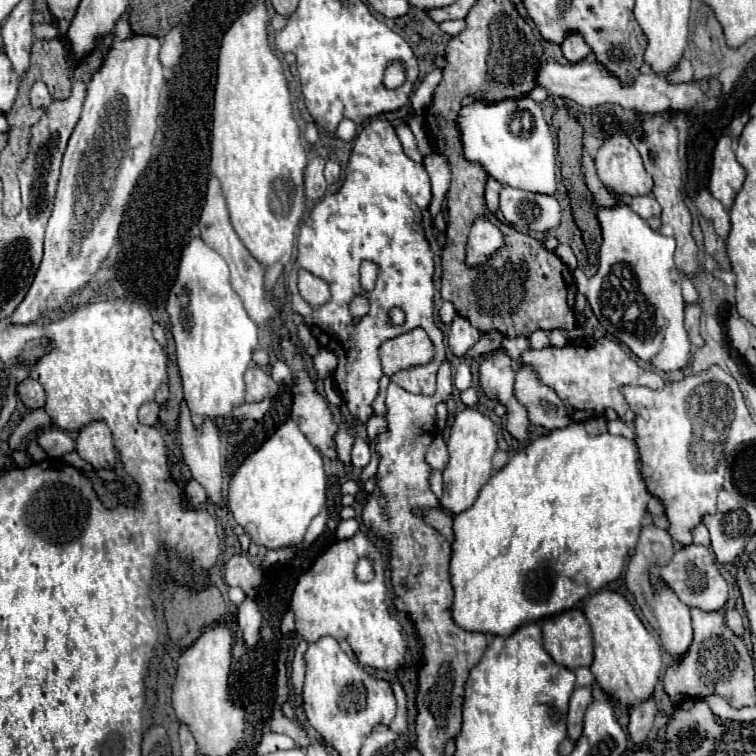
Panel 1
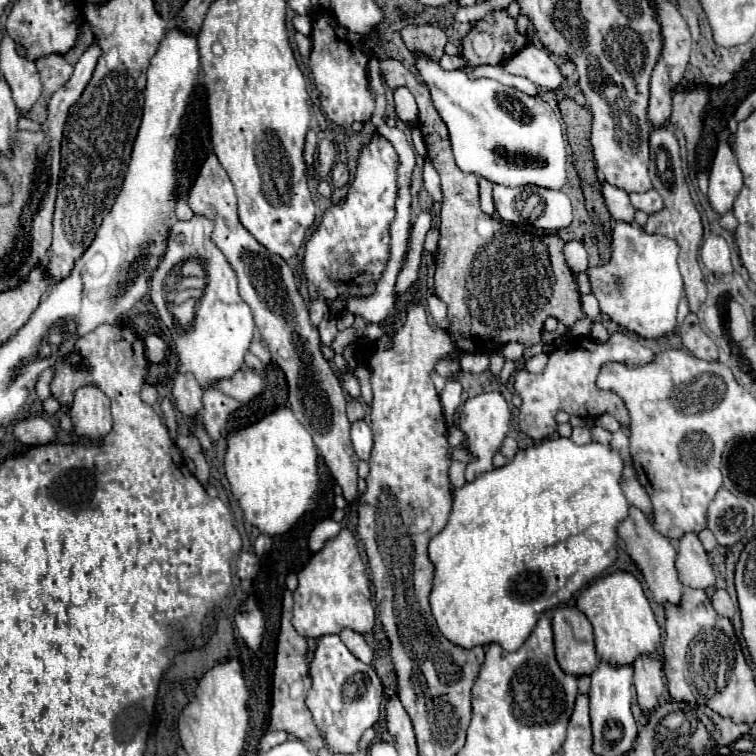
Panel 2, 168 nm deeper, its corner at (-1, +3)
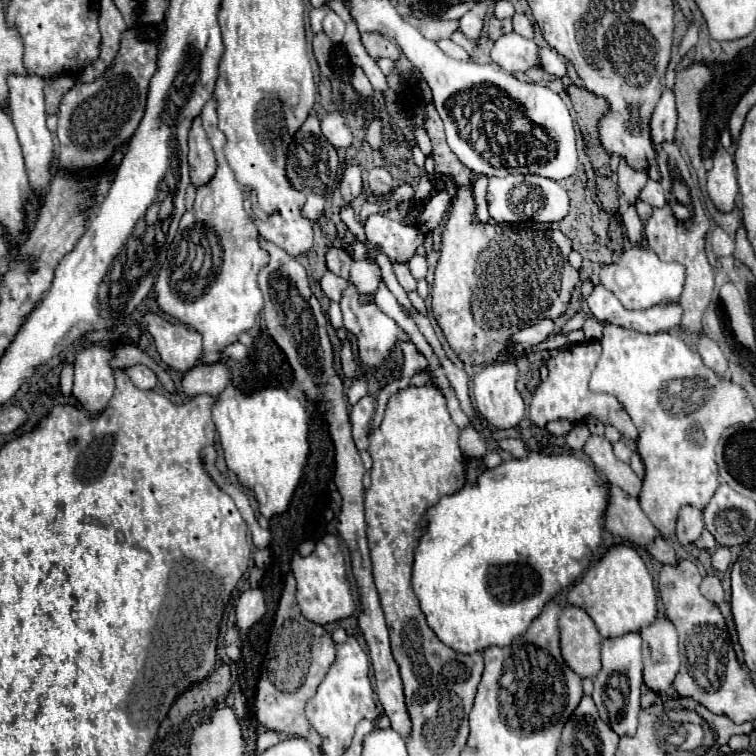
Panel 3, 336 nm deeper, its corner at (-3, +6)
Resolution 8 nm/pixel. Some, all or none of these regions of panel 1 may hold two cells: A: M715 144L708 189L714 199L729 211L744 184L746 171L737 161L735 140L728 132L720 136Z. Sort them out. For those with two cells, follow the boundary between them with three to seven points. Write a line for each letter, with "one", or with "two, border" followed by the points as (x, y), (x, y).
A: one

